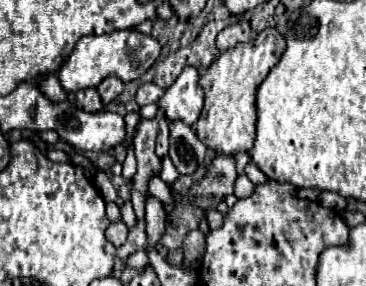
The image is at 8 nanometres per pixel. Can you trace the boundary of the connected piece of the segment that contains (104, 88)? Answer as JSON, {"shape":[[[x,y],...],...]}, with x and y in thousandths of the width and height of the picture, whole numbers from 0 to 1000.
{"shape":[[[295,266],[268,294],[268,322],[273,322],[284,364],[311,357],[333,329],[333,315],[339,315],[339,287],[322,266]]]}

